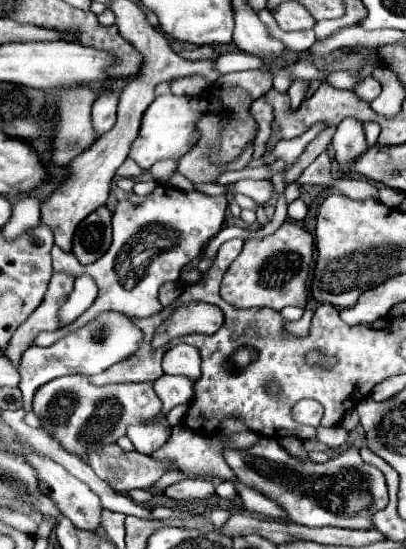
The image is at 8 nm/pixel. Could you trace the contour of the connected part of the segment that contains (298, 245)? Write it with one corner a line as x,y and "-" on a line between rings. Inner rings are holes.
285,221
273,235
261,241
247,241
241,255
231,263
221,283
221,297
237,307
269,307
281,311
284,307
304,308
307,305
307,279
313,261
313,237
297,227
293,221

